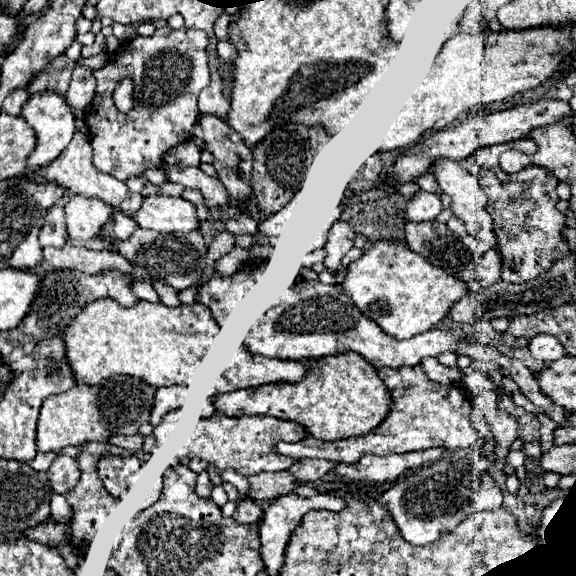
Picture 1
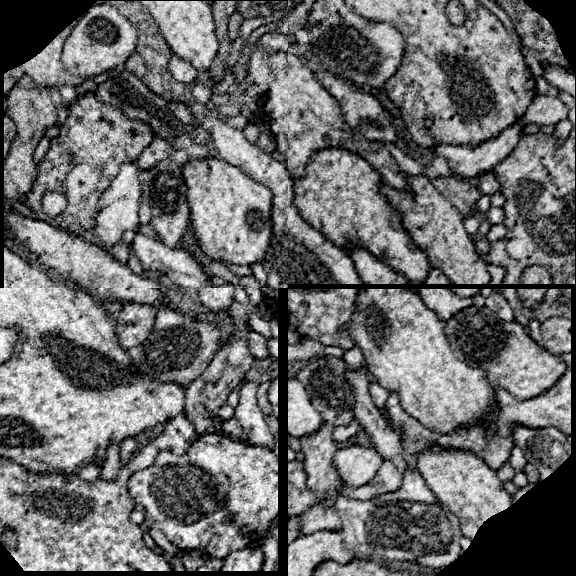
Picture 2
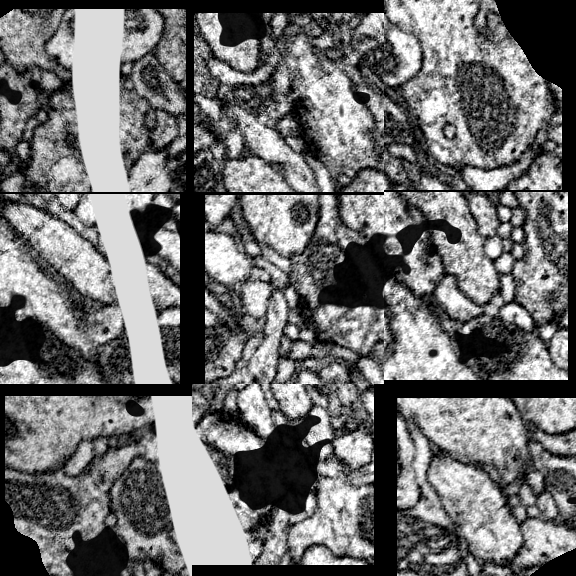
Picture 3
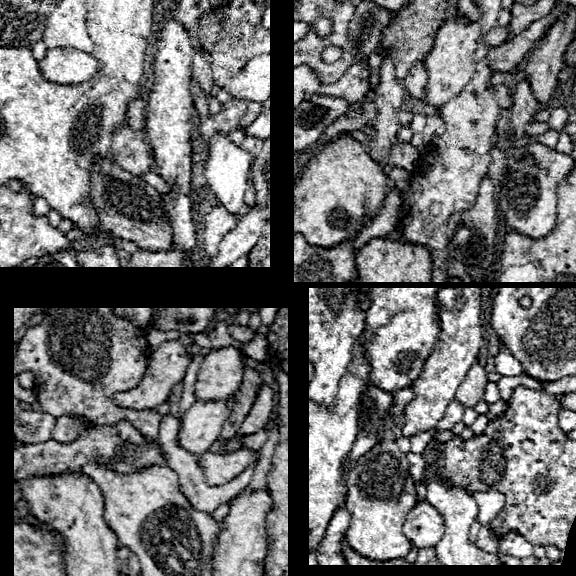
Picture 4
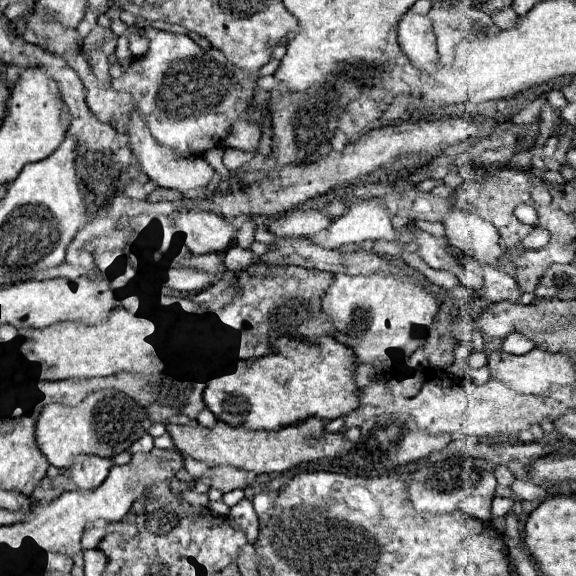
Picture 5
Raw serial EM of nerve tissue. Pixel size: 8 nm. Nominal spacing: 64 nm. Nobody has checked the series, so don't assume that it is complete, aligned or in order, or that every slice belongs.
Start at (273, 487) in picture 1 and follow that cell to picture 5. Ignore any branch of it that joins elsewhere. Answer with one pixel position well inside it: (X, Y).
(226, 479)

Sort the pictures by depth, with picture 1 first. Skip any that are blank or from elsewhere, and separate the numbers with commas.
1, 2, 3, 4, 5

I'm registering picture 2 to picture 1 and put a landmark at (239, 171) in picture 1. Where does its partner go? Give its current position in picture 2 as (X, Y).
(215, 378)

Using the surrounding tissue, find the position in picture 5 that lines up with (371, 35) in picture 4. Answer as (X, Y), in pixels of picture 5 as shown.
(546, 288)

